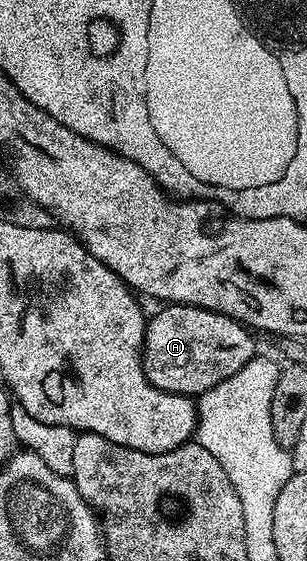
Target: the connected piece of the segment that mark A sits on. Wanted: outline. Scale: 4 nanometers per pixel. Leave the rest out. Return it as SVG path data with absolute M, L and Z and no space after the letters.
M164 304L156 317L150 318L143 336L142 363L153 387L166 393L198 395L217 383L237 375L245 363L257 355L252 330L241 321L196 305Z

